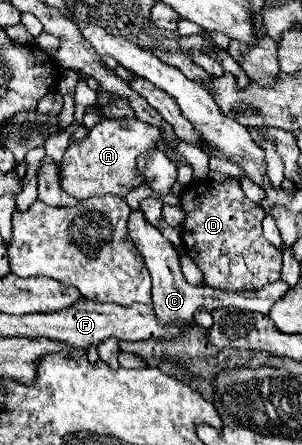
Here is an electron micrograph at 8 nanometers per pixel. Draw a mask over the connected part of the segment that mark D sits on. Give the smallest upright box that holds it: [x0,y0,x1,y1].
[180,179,282,291]

